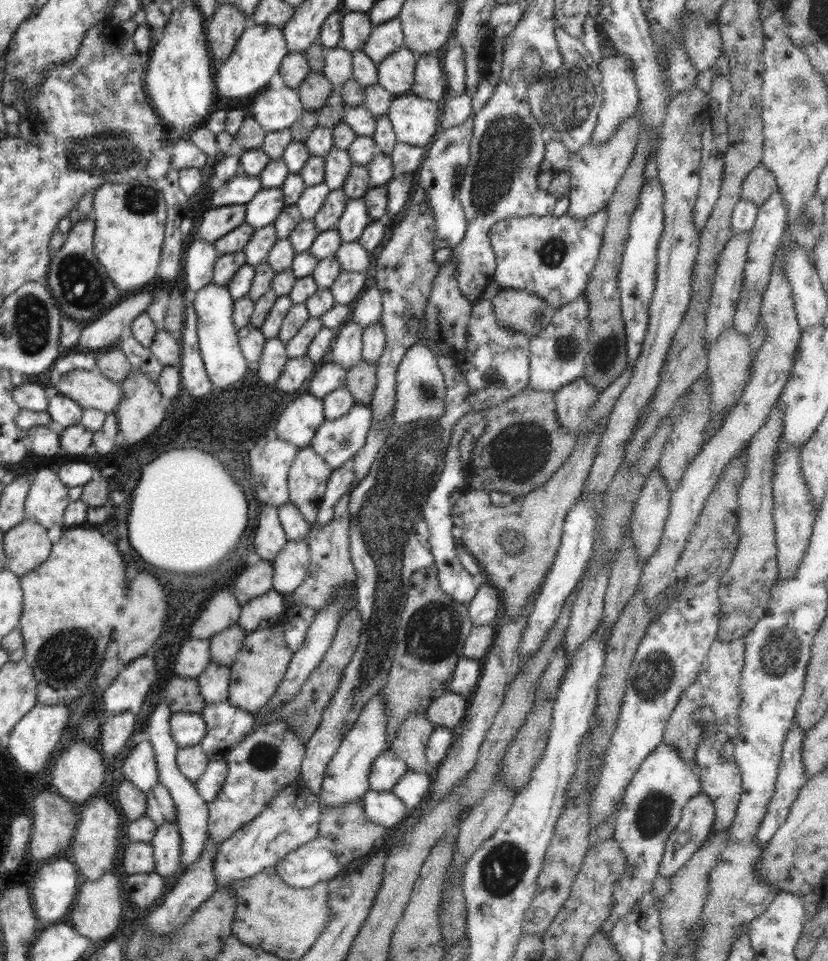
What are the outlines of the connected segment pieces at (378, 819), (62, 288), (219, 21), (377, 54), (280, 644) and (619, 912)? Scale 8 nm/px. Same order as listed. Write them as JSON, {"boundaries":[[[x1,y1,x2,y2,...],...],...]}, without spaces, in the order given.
{"boundaries":[[[369,788,362,799,366,819,388,830,402,824,410,814,402,800,392,792,376,792]],[[90,219,78,220,68,234,62,248,51,253,51,264,45,284,56,299,62,315,74,320,96,320,109,308,125,296,125,292,117,290,114,282,106,275,102,264,94,254,93,240,94,222]],[[221,4,216,8,205,29,209,52,215,63,230,56,238,37,249,24,248,16,232,4]],[[392,18,384,24,376,25,370,33,369,39,364,43,363,51,378,64,391,52,404,46,402,24,398,18]],[[268,627,247,632,242,648,239,648,235,661,228,666,230,669,230,686,227,702,248,713,258,713,276,694,276,688,284,680,293,652,287,647,282,636,282,628,272,633]],[[662,742,634,773,615,814,613,837,618,841,622,852,625,852,627,873,614,887,610,914,598,931,609,935,613,924,624,918,631,908,637,906,647,890,651,890,654,879,659,874,659,864,666,841,678,826,682,818,682,809,695,794,703,793,697,775,698,768,700,767,695,758,686,761,674,747]]]}

